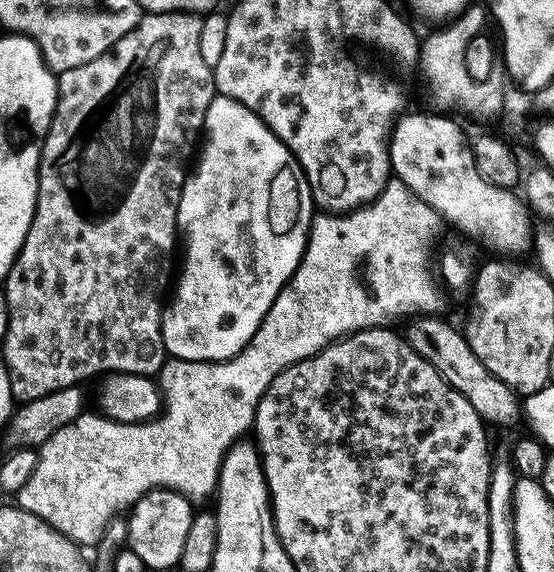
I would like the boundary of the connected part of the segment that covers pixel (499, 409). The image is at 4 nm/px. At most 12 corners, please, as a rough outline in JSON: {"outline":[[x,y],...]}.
{"outline":[[434,315],[415,318],[410,345],[491,426],[520,421],[520,401]]}

